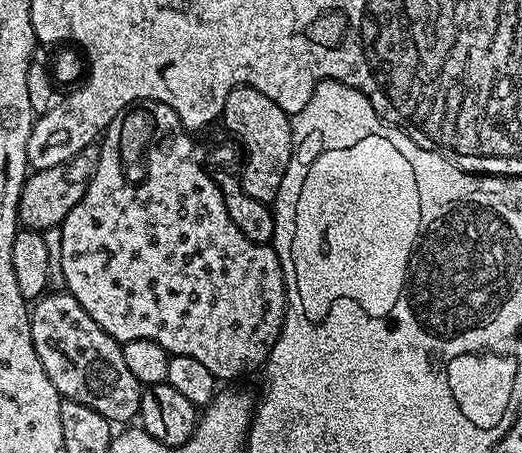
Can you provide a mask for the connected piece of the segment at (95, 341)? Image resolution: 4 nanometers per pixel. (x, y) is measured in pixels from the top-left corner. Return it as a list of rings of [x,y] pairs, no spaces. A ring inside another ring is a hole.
[[[49,291],[36,298],[29,315],[31,343],[35,343],[35,355],[47,371],[47,379],[64,400],[83,403],[110,423],[134,420],[141,411],[143,387],[127,368],[122,342],[107,335],[68,291],[60,292]]]

